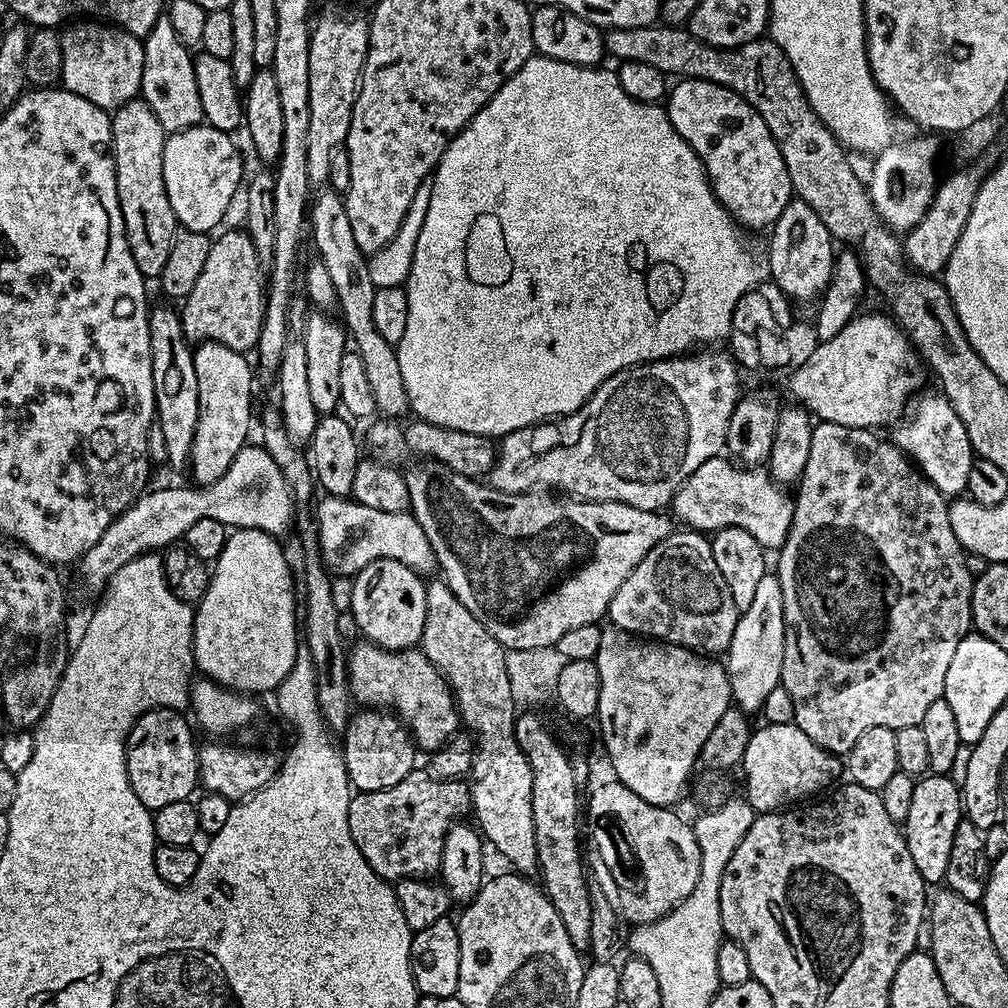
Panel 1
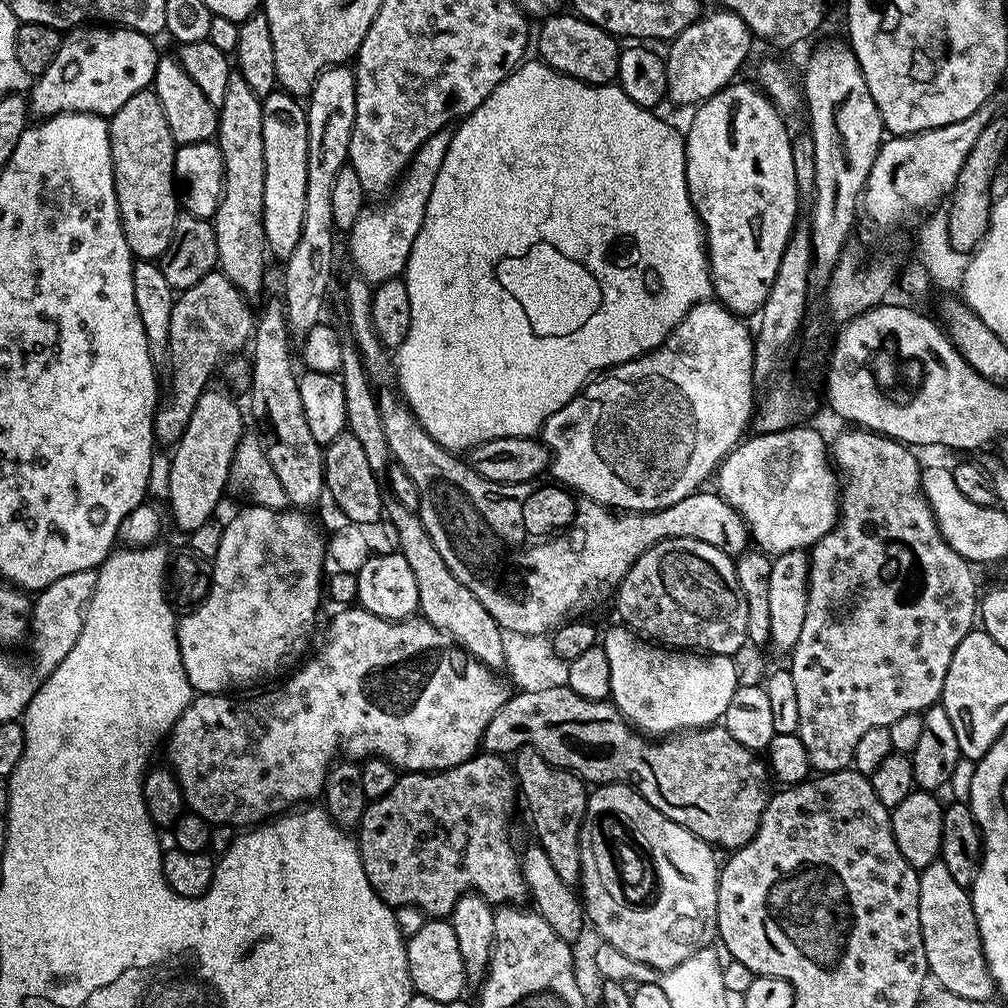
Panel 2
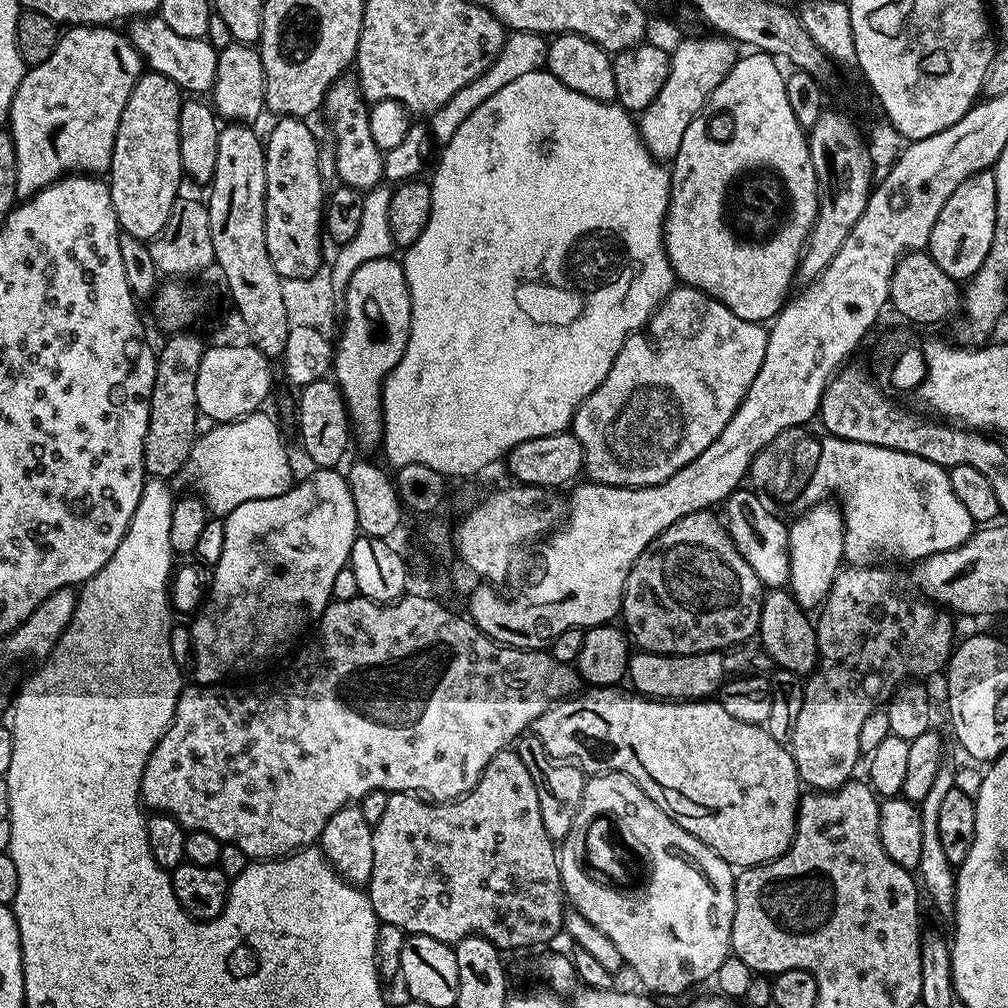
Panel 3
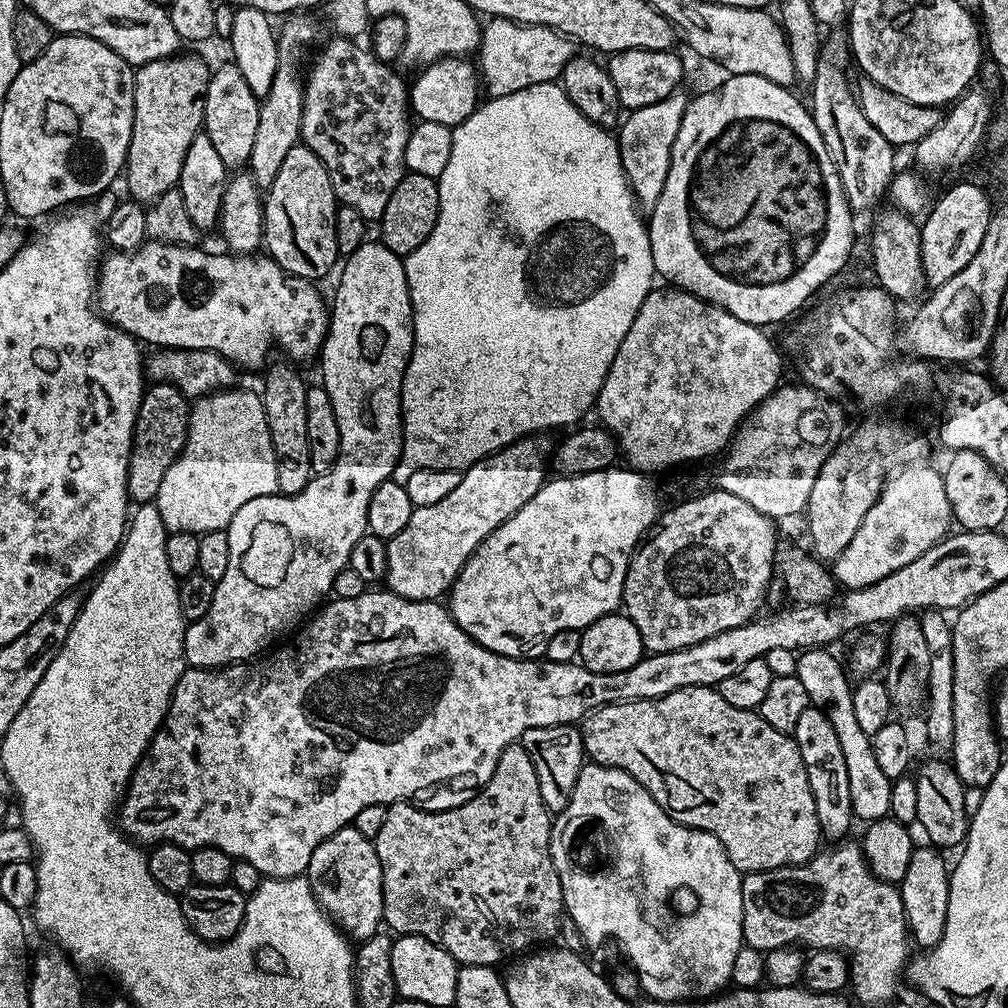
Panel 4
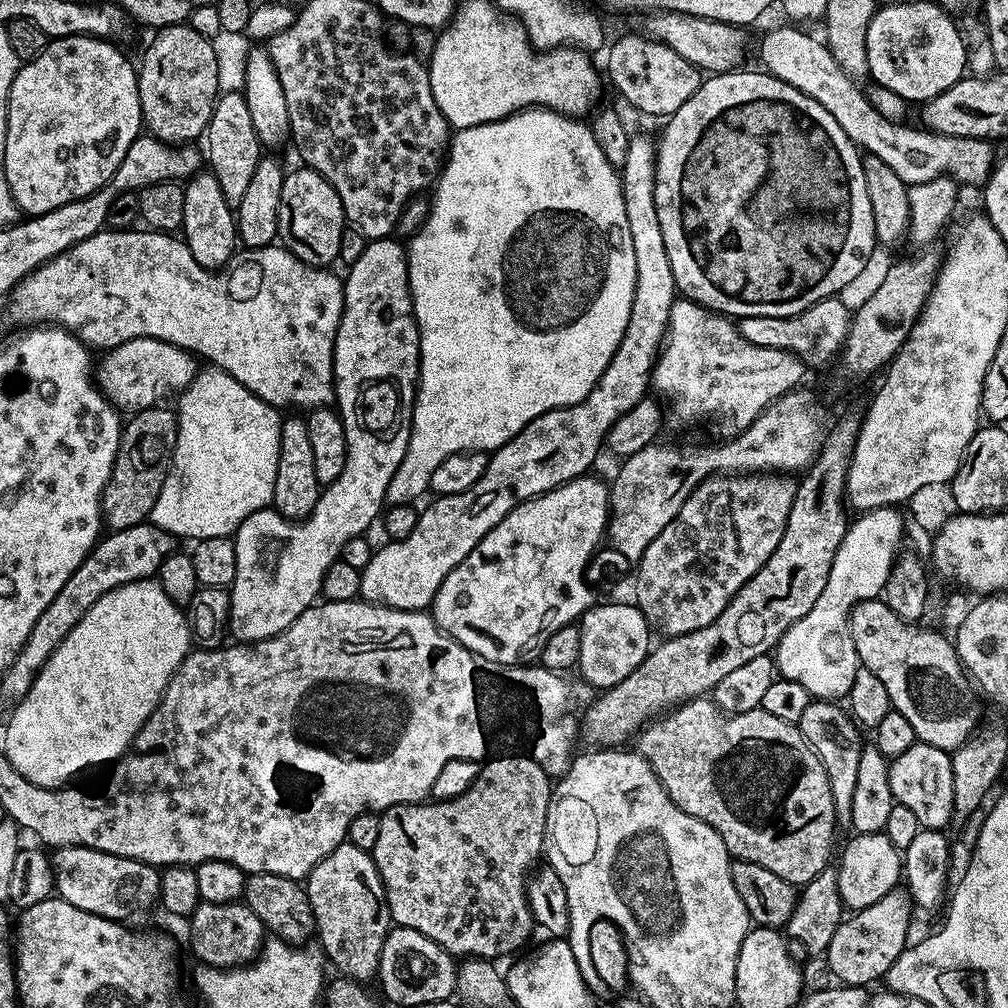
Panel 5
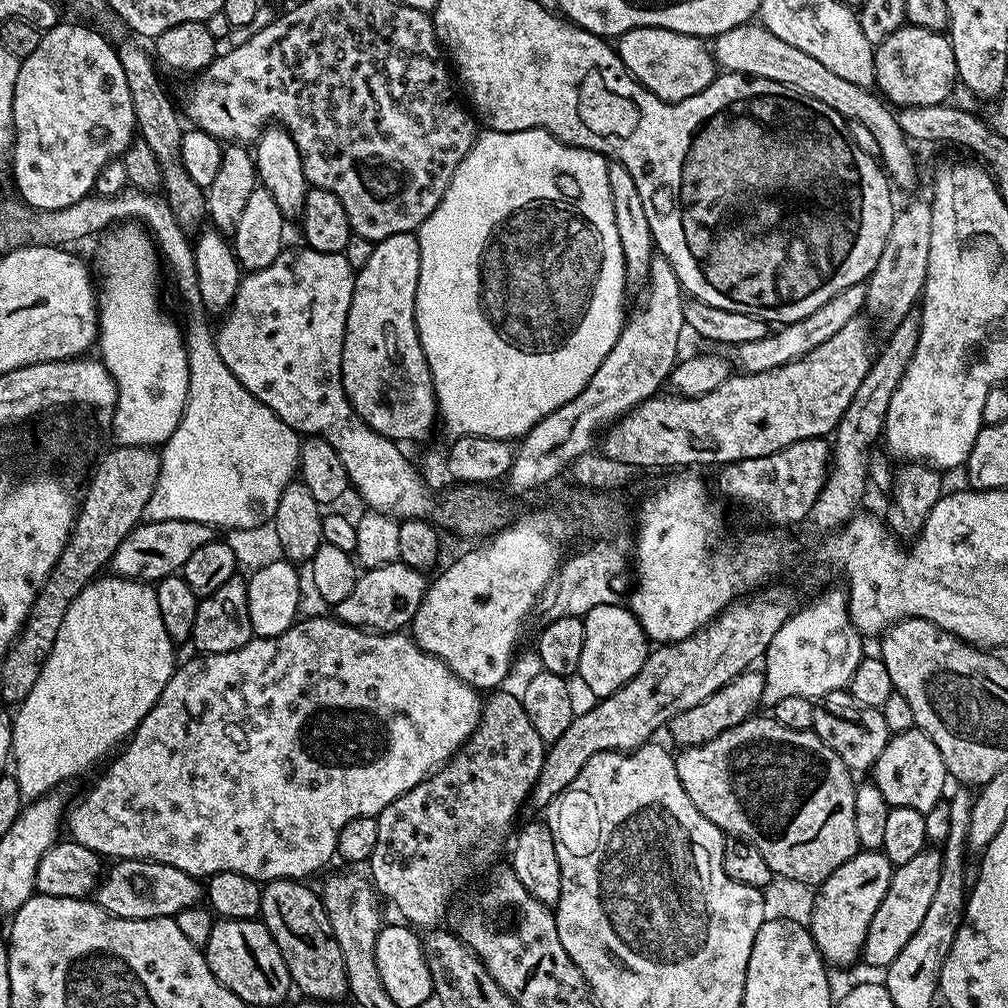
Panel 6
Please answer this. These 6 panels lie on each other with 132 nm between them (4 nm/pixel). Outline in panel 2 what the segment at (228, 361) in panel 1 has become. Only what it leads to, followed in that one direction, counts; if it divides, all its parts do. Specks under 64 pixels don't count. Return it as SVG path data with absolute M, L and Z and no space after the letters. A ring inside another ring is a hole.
M205 388L194 414L190 414L186 434L182 434L170 452L170 478L166 485L168 504L172 507L173 522L184 534L198 530L198 526L206 526L206 522L217 515L216 507L224 496L224 487L227 489L230 484L234 450L246 432L244 416L231 396L233 393L224 388Z

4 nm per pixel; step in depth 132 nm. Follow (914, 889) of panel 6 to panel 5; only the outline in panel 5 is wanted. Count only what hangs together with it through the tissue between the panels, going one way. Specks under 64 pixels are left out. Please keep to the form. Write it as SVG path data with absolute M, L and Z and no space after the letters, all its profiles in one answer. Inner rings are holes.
M893 890L878 902L874 902L874 906L853 911L841 920L838 930L834 930L834 938L830 938L830 946L826 953L828 968L840 979L837 981L844 986L872 986L875 980L883 981L890 966L894 966L898 954L902 954L909 943L908 927L912 924L912 912L914 913L914 905L911 899L903 891Z

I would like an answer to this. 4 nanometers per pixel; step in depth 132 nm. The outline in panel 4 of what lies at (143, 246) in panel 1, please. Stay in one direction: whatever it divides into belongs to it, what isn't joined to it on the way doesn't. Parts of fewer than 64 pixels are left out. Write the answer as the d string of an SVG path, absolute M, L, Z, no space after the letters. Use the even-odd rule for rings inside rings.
M184 55L146 62L135 69L134 126L122 180L128 183L127 195L145 206L179 185L186 150L204 127L204 95L210 68L198 57Z

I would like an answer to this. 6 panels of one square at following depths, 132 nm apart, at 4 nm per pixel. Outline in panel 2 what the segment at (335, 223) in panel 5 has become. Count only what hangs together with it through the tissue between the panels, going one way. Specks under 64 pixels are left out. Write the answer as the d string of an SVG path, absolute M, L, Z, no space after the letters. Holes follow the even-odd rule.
M277 90L262 100L262 150L266 150L264 191L264 242L280 262L294 254L306 202L306 150L308 113L305 105L289 92Z

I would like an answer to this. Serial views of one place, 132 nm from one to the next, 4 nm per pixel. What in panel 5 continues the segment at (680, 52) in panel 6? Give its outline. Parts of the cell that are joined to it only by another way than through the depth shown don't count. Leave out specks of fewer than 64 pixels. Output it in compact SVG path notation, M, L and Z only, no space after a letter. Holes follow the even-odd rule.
M637 34L637 36L620 36L616 41L609 43L606 48L606 53L608 52L608 76L606 72L606 80L616 87L616 92L629 104L632 108L637 108L640 112L645 112L648 116L661 116L661 118L667 118L672 116L679 108L681 108L686 101L690 99L691 96L698 91L702 83L702 73L699 68L693 66L690 62L686 62L686 58L682 58L682 54L678 54L675 50L670 50L670 46L666 46L662 42L657 40L652 40L649 36L643 34Z

